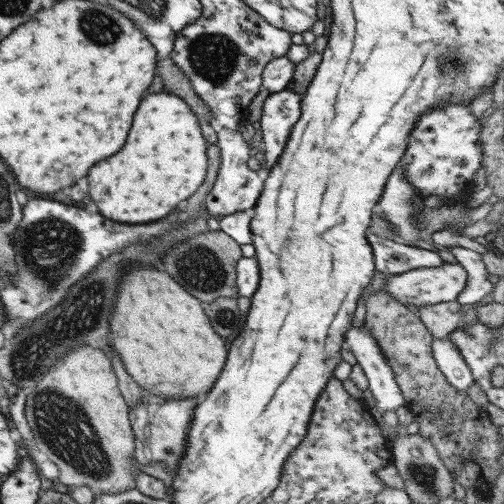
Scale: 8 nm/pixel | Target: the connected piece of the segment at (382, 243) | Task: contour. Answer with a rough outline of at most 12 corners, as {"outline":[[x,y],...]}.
{"outline":[[367,239],[375,267],[386,275],[440,266],[437,252],[399,240]]}

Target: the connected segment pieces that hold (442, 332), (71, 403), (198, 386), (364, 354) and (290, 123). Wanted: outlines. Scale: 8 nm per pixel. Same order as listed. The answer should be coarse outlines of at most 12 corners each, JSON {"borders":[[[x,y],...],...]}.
{"borders":[[[457,300],[420,306],[418,315],[442,339],[460,326]],[[82,346],[28,391],[35,445],[58,481],[136,488],[118,377]],[[136,266],[110,320],[126,372],[205,396],[228,356],[203,303]],[[350,326],[344,344],[368,379],[379,412],[405,398],[376,338]],[[294,90],[270,94],[260,124],[266,178],[301,115]]]}

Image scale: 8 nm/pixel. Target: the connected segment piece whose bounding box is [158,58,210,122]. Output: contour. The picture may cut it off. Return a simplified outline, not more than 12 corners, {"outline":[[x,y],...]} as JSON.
{"outline":[[170,58],[158,60],[168,92],[182,98],[201,119],[210,108],[186,74]]}

